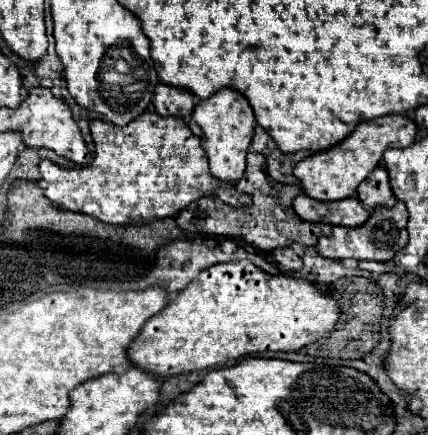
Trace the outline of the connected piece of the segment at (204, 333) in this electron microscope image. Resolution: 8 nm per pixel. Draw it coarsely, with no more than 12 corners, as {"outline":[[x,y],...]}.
{"outline":[[250,260],[202,270],[128,356],[170,378],[298,352],[340,304]]}

